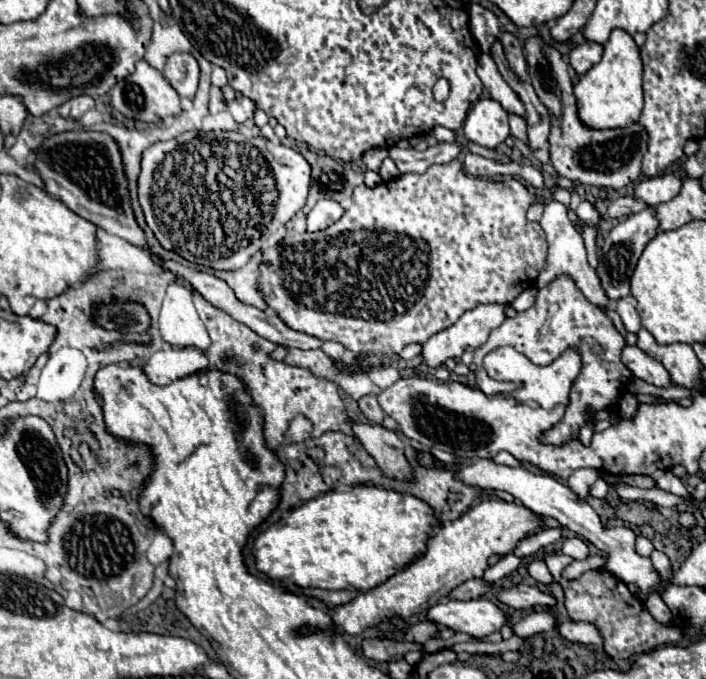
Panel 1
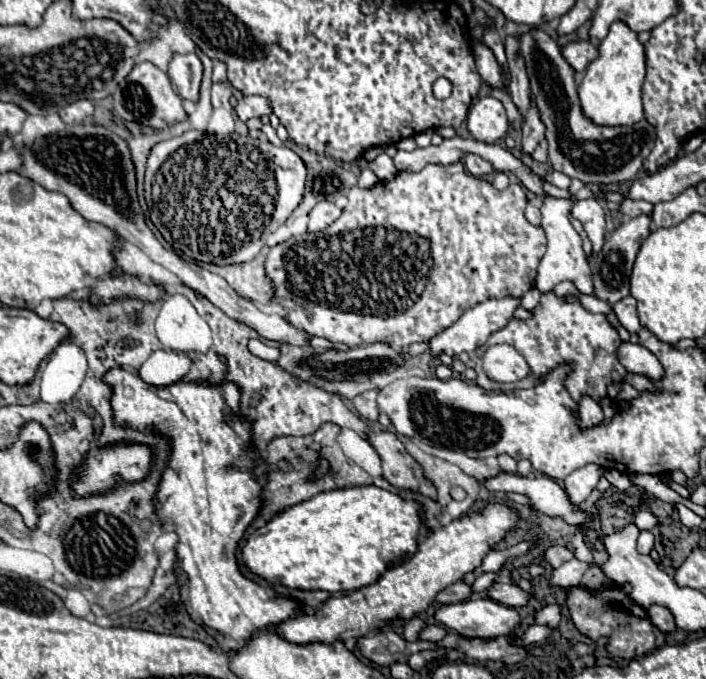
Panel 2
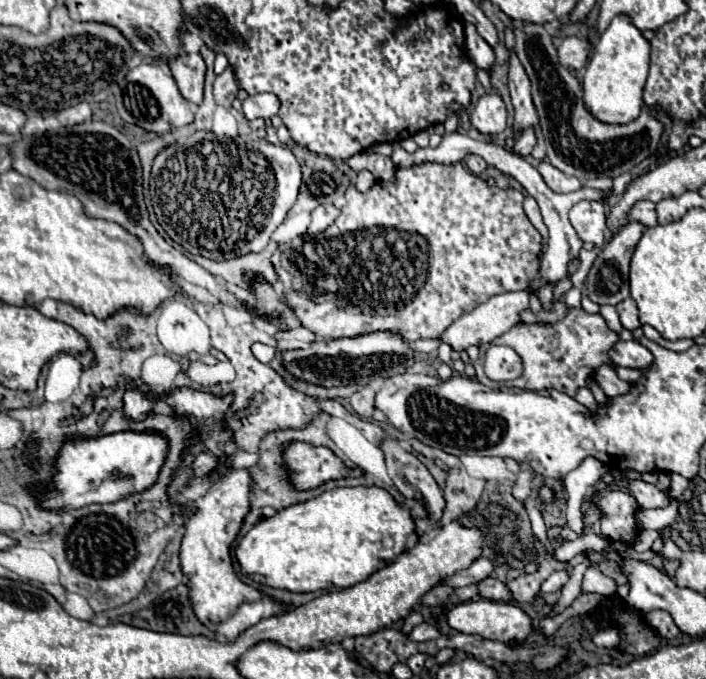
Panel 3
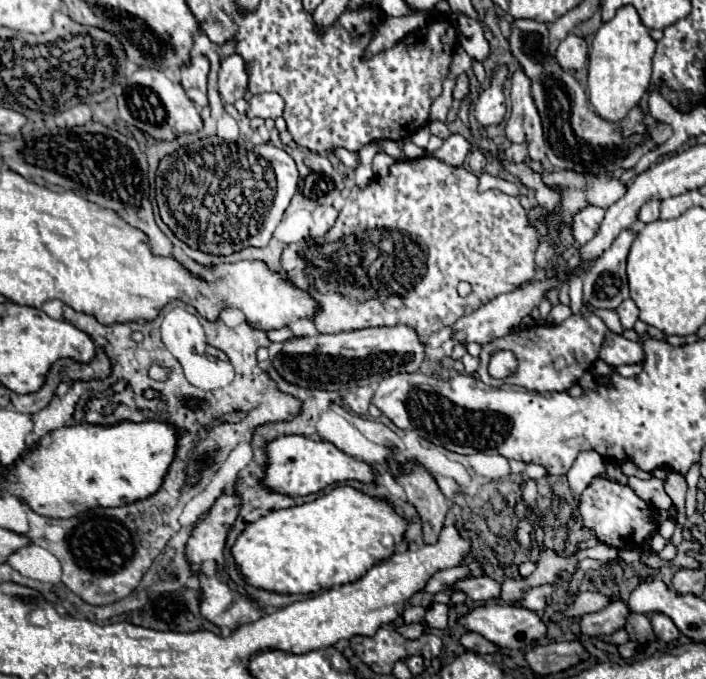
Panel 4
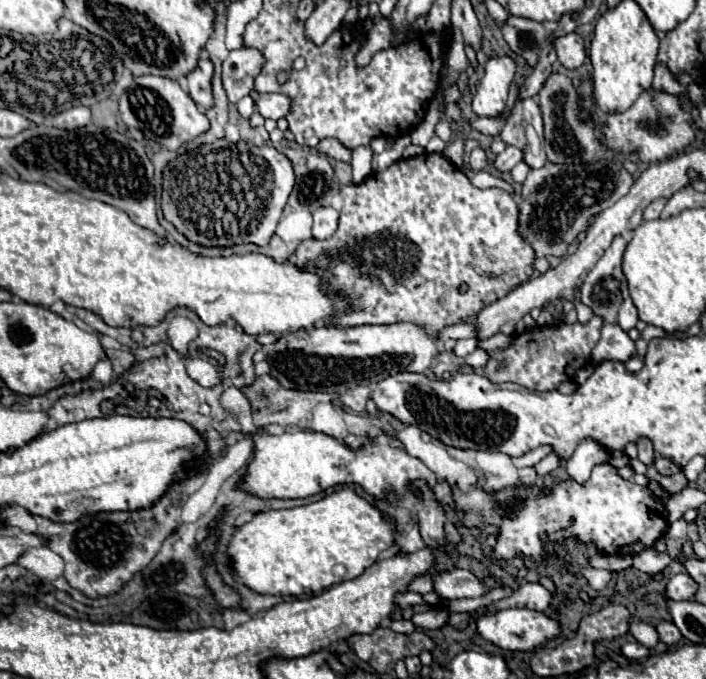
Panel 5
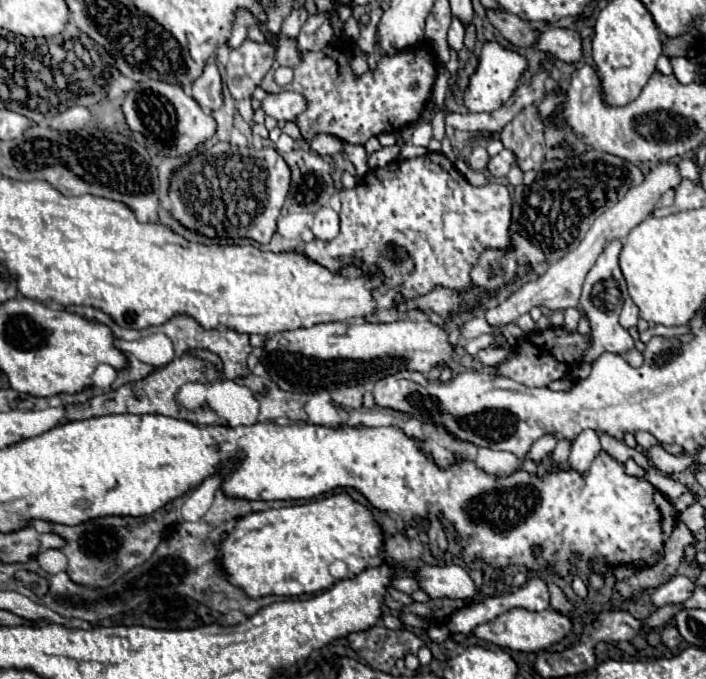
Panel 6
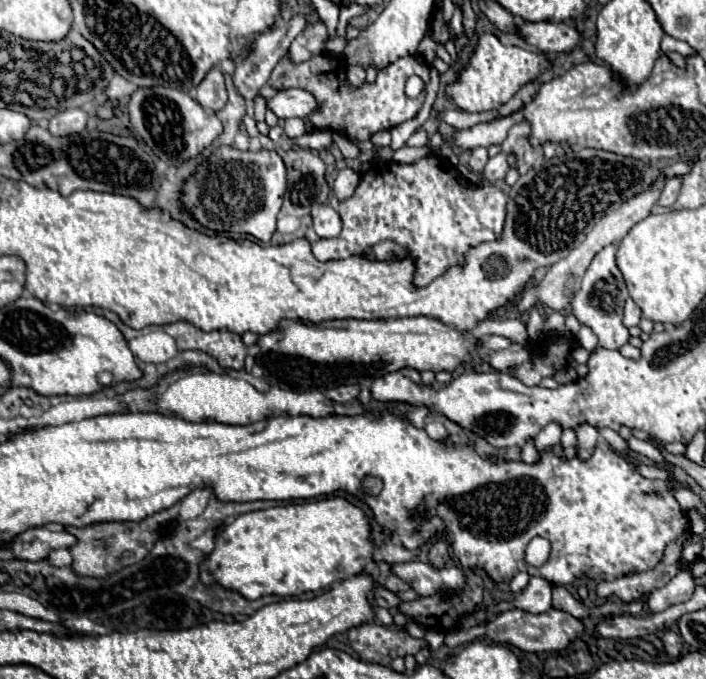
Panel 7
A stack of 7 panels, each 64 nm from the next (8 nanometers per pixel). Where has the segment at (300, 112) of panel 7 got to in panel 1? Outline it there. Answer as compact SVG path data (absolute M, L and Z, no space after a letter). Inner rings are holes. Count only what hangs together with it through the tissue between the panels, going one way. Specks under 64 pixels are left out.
M243 97L240 102L238 100L232 100L232 102L226 100L226 110L232 114L232 118L236 122L246 122L246 120L253 118L256 111L256 104L246 97Z

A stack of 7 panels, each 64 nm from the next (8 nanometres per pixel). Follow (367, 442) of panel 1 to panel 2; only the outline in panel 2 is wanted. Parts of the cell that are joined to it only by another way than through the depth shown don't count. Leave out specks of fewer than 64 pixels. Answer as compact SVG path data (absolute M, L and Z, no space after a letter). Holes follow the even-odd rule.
M368 432L368 442L374 446L382 462L382 476L396 488L406 488L420 492L424 496L436 498L434 486L424 478L420 466L406 452L404 444L392 432Z

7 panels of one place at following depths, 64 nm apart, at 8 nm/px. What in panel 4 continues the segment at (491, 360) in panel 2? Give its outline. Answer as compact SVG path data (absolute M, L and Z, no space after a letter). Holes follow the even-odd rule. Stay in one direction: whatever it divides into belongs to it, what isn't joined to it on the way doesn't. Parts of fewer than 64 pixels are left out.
M498 350L492 352L490 356L490 364L488 364L488 372L492 378L506 378L512 376L518 368L518 360L510 350Z

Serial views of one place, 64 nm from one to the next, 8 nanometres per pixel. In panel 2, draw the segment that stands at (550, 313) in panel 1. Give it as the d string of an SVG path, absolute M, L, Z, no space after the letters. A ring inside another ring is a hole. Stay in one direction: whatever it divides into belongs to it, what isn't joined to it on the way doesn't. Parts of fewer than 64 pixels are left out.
M554 292L542 294L540 304L530 312L532 312L532 318L528 318L528 320L512 318L504 328L496 330L484 346L480 346L476 350L474 370L478 374L476 384L480 388L484 388L486 392L496 392L496 390L510 392L510 390L514 390L514 384L494 382L494 380L486 378L486 374L482 370L482 356L494 344L512 344L526 358L526 362L530 364L530 376L522 380L531 380L533 387L543 379L548 370L552 370L560 362L572 362L574 372L570 374L570 378L566 378L566 388L572 394L574 402L580 402L584 396L590 396L592 400L596 400L600 404L602 398L608 396L608 386L624 380L624 376L628 372L618 362L618 348L620 348L622 340L620 340L616 328L608 322L608 318L604 314L588 312L580 304L580 300L568 302L566 298L556 296Z

